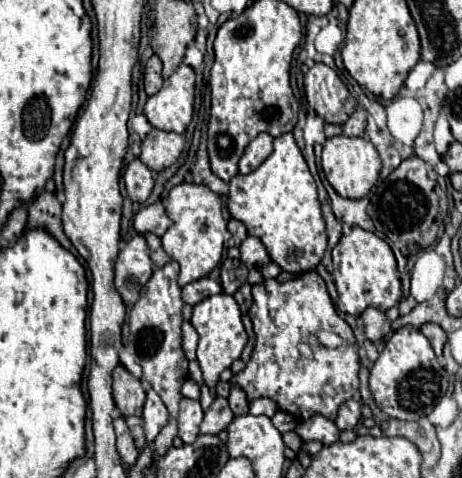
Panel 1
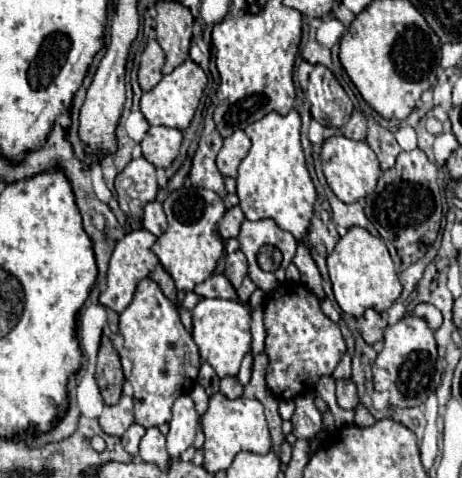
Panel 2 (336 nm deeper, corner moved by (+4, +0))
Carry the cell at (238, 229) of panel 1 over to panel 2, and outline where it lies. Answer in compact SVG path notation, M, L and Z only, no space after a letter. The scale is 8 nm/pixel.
M238 205L232 207L232 209L228 209L226 215L224 215L222 221L220 221L220 235L222 235L224 239L238 237L238 231L240 231L240 225L242 225L244 219L246 219L246 217L244 217L244 213L242 213L242 209L240 209Z

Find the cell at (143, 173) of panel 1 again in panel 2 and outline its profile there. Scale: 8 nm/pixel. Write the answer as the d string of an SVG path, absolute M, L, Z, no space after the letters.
M144 157L130 161L114 181L118 205L128 217L140 217L142 209L156 199L156 169Z

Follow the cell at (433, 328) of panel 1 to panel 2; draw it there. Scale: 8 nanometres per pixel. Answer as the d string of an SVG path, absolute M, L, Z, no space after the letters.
M418 303L414 307L414 315L422 317L432 331L436 331L442 325L442 313L434 305L430 305L430 303Z

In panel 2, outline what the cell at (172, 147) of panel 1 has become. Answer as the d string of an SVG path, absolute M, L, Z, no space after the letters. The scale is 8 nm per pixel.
M150 127L146 137L142 139L142 153L154 167L170 167L176 159L180 145L182 145L182 133L172 127Z

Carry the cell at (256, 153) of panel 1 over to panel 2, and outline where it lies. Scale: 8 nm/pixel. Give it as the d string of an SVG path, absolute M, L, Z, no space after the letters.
M234 131L230 137L224 139L224 145L216 157L218 171L224 177L236 177L236 169L248 151L250 139L244 135L244 131Z

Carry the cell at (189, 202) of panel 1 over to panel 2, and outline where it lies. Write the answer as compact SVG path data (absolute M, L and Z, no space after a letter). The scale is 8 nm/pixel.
M178 189L164 201L164 213L168 217L168 229L156 239L152 251L160 265L174 279L178 291L192 291L198 283L206 281L224 251L224 243L218 233L218 221L224 217L222 199L208 189Z

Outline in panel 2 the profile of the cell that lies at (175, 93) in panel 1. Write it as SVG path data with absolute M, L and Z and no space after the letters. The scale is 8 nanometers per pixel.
M186 59L180 67L176 67L170 75L164 75L160 79L160 83L146 91L140 99L140 111L144 113L144 117L148 119L150 125L164 125L164 127L176 127L180 131L184 131L194 117L194 111L200 103L200 97L206 89L208 77L202 71L202 67L198 63L194 63L192 59Z

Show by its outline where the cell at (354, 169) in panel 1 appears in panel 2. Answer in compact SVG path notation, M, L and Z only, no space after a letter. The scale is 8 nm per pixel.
M344 135L326 139L322 145L322 151L320 151L320 159L322 159L322 171L326 175L330 189L344 203L356 203L356 201L362 201L366 195L370 195L376 189L378 177L382 173L378 159L376 159L374 151L368 147L368 143L354 141Z

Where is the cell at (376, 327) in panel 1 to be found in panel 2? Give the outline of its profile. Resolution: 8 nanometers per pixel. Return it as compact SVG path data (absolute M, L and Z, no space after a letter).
M368 309L362 317L356 319L356 327L358 327L358 333L362 335L362 339L368 345L374 345L376 341L382 341L382 335L384 335L384 329L386 329L386 321L374 309Z

